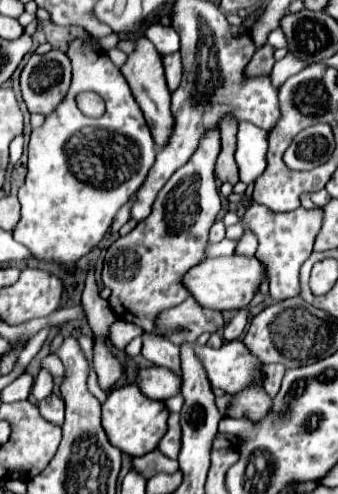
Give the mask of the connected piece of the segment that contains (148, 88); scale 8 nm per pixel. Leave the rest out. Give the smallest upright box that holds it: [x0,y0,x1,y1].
[121,38,173,146]

